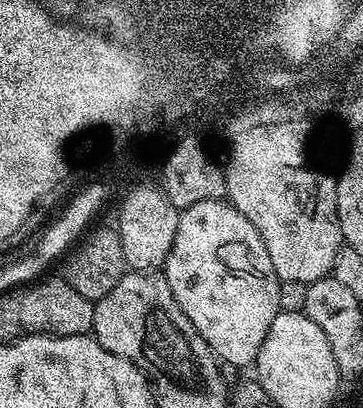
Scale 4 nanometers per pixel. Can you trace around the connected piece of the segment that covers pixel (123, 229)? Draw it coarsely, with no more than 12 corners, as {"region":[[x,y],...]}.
{"region":[[136,185],[119,210],[130,269],[159,270],[180,211],[158,185]]}

